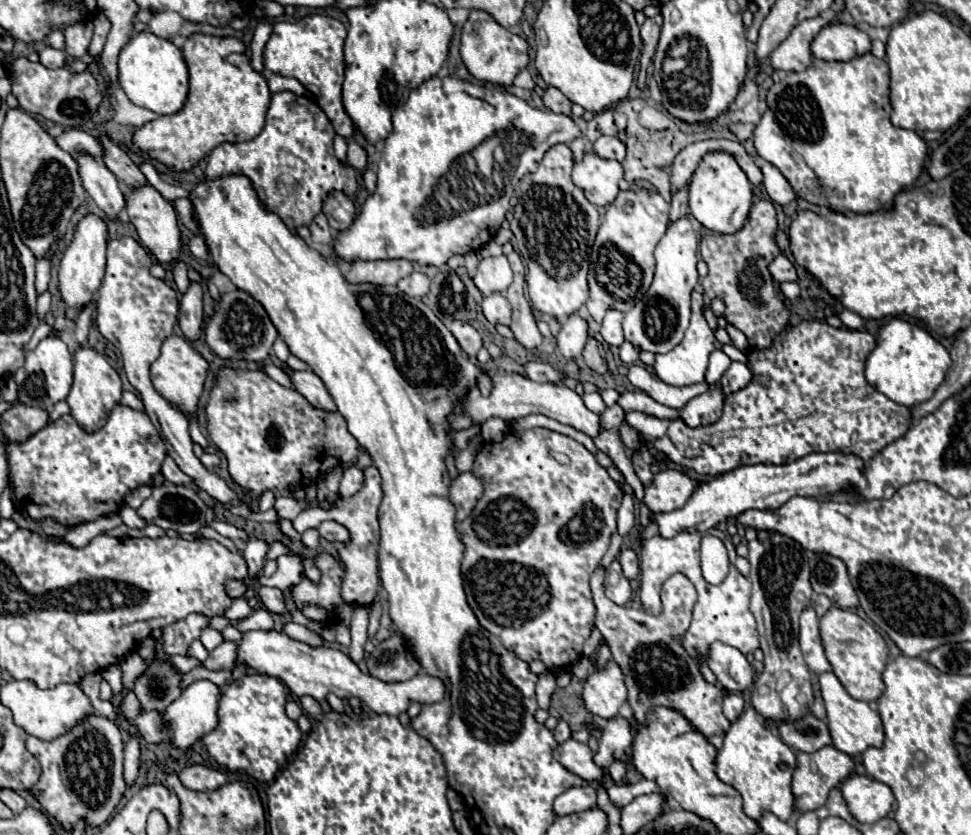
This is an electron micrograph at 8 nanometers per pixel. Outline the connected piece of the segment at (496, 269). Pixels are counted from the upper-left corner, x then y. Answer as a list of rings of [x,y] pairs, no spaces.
[[[504,255],[484,257],[478,263],[478,269],[476,269],[476,275],[472,281],[482,291],[482,295],[506,291],[508,285],[512,283],[512,269],[510,269],[508,259]]]

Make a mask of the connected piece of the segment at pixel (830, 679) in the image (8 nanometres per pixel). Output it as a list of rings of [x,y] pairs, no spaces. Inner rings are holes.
[[[832,671],[820,675],[820,687],[826,703],[826,719],[828,719],[832,743],[838,751],[844,751],[848,755],[858,755],[858,753],[864,753],[868,747],[882,747],[884,727],[880,723],[878,711],[874,711],[866,701],[852,699]]]

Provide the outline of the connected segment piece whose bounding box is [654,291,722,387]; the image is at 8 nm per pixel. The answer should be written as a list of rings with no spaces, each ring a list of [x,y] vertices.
[[[692,291],[692,319],[690,319],[690,327],[686,329],[684,339],[668,353],[664,355],[656,355],[654,361],[654,373],[658,375],[658,379],[662,379],[668,385],[676,385],[676,387],[684,387],[684,385],[694,385],[694,383],[704,383],[704,375],[708,369],[708,355],[714,349],[720,349],[722,345],[716,341],[712,329],[708,327],[704,315],[702,315],[702,293]]]

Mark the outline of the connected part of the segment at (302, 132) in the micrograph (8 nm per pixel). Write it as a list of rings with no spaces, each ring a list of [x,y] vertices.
[[[278,91],[272,95],[262,133],[252,141],[218,145],[208,157],[206,175],[220,177],[240,173],[250,177],[264,205],[280,215],[288,227],[298,229],[312,223],[312,219],[322,211],[322,203],[330,191],[350,189],[356,193],[354,169],[336,159],[332,147],[334,137],[336,131],[318,103],[304,95]]]

